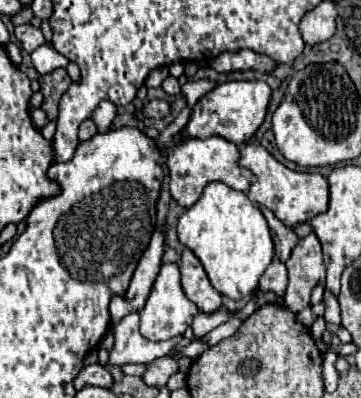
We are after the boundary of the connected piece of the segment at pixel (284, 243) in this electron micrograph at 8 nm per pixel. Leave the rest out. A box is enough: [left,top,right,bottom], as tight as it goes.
[262,208,300,262]

